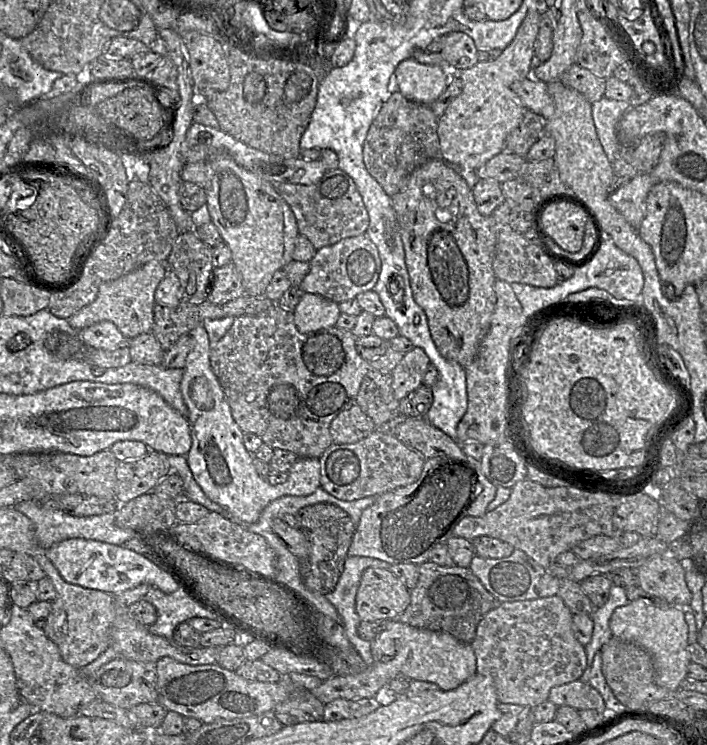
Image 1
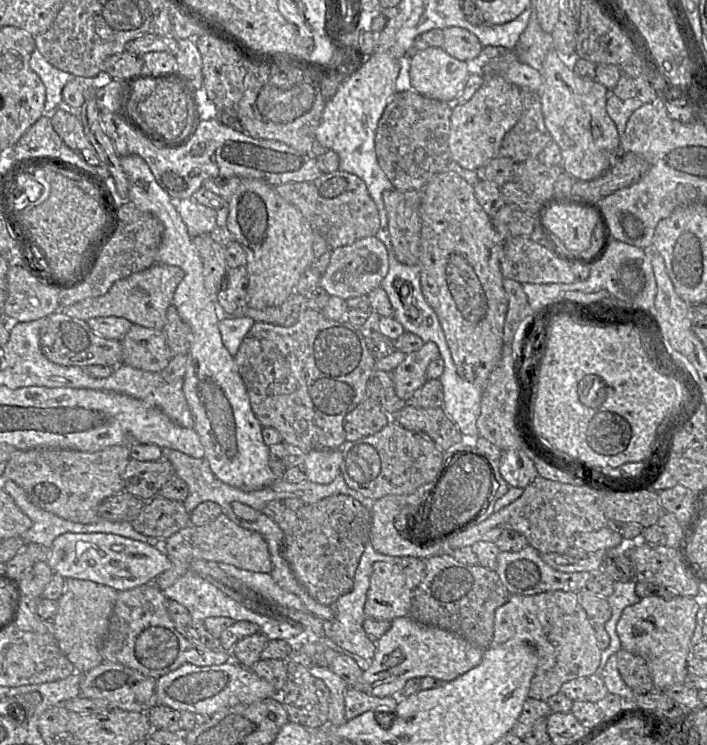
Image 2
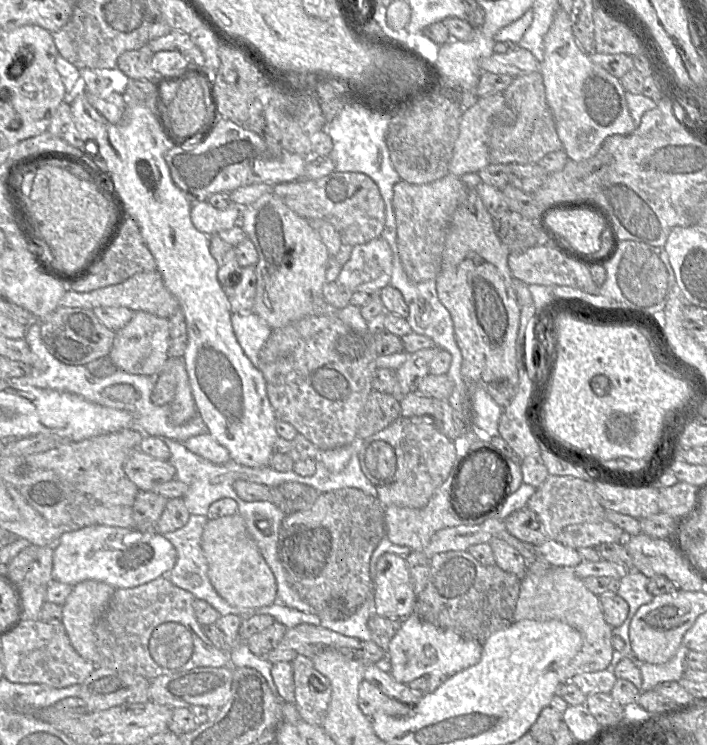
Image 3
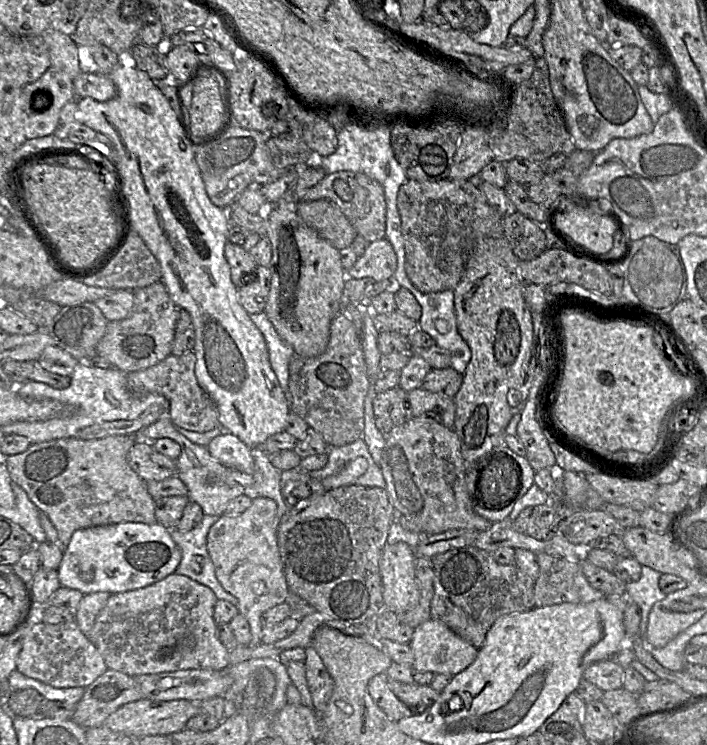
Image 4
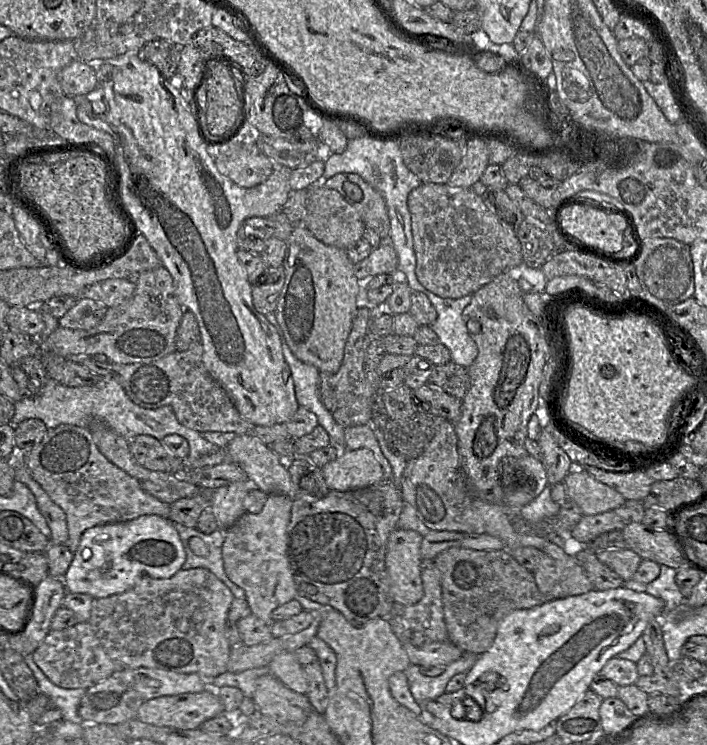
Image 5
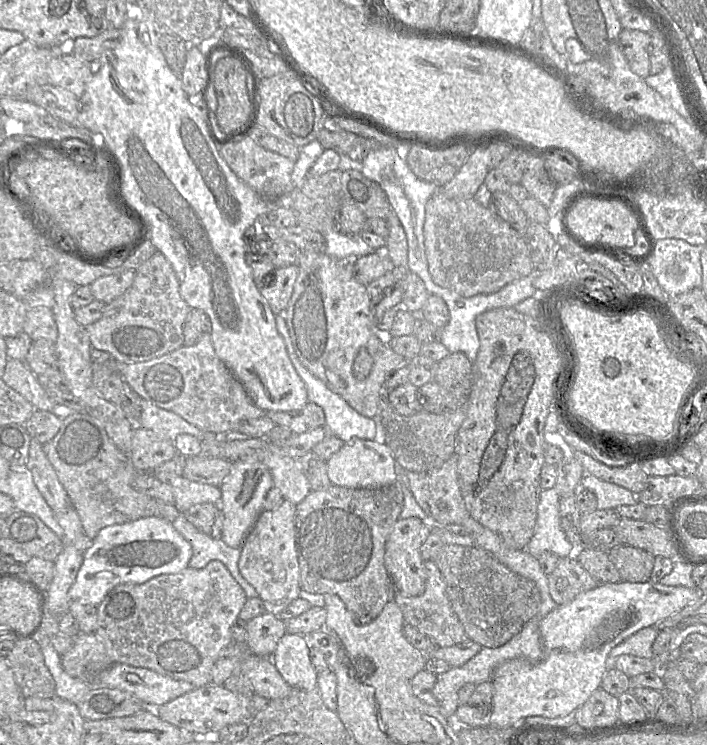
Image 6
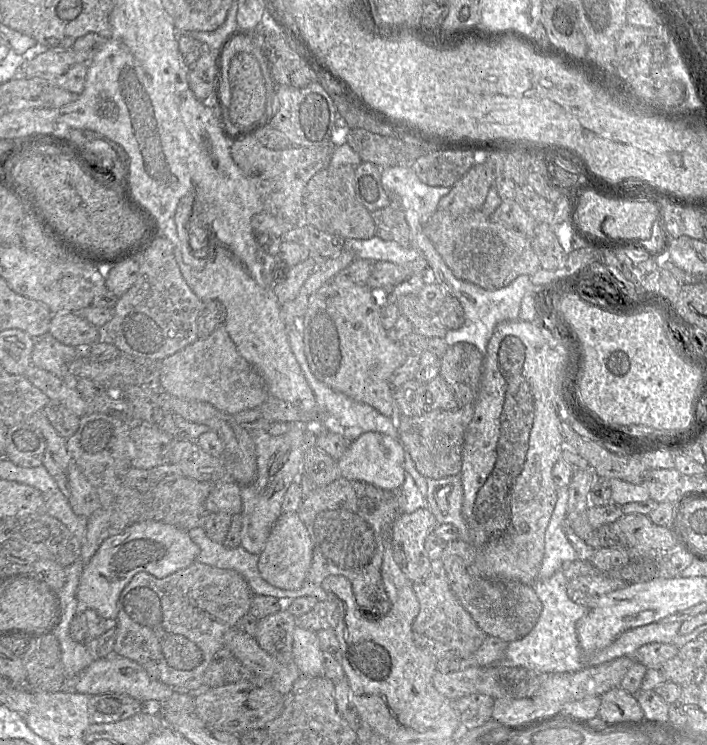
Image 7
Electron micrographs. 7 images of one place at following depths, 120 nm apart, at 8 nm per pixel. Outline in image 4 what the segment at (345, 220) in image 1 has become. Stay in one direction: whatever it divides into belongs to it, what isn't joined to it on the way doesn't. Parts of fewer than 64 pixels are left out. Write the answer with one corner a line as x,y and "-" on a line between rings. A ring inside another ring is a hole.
338,171
327,174
316,185
309,188
299,202
326,199
334,202
349,220
357,235
368,243
385,238
386,202
382,186
360,172

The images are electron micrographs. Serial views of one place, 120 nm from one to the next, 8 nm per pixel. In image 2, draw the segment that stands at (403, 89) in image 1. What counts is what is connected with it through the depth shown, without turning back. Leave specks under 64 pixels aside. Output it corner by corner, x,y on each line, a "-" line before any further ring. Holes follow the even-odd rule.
428,46
407,60
397,78
397,90
413,89
419,94
442,102
453,104
463,91
470,74
477,63
467,63
450,56
443,47

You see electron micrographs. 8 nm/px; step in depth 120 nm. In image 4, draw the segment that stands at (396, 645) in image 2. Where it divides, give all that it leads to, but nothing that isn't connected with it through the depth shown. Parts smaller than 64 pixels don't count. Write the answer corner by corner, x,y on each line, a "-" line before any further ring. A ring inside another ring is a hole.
429,619
414,629
409,643
414,662
414,672
432,672
434,674
449,674
454,676
470,666
478,656
479,650
469,642
460,638
445,624

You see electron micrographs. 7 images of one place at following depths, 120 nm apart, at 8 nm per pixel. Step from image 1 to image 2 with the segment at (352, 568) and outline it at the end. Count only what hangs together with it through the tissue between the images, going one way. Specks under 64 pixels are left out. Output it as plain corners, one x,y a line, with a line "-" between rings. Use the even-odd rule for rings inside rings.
368,543
356,569
352,590
349,593
339,597
331,605
334,611
334,618
332,620
324,620
323,622
325,637
331,639
345,651
353,654
354,656
360,657
361,659
371,660
374,657
376,644
367,636
362,626
362,623
366,618
364,614
364,604
370,585
370,576
372,573
373,564
379,561
399,564
401,559
402,557
381,554

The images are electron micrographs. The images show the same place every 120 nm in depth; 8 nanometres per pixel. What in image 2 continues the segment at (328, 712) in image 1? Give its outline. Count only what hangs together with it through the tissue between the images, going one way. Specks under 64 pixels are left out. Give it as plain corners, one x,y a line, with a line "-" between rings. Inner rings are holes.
349,687
345,693
345,717
350,720
369,710
393,714
398,701
397,696
376,697

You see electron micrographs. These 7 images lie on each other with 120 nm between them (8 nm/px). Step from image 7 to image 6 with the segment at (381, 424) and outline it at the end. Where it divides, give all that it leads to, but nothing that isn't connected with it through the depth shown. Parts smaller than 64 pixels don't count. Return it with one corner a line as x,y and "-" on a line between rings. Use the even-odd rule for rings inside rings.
277,314
275,320
277,330
285,343
287,354
296,372
305,383
308,402
317,404
324,410
324,427
328,429
329,435
334,435
338,437
344,443
348,443
353,439
374,440
379,443
384,443
383,429
381,428
377,420
359,414
342,397
330,390
322,380
315,377
306,367
304,367
295,353
284,317
280,316
280,314

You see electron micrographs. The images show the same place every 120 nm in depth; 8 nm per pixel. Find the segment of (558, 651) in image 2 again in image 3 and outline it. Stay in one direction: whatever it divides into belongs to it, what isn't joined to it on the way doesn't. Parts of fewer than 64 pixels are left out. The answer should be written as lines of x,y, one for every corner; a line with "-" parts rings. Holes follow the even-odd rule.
552,566
542,573
527,573
521,580
519,598
513,621
558,620
577,630
582,637
582,647
568,665
560,671
560,684
567,683
578,674
607,669
614,648
611,639
613,627
604,619
599,596
587,589
582,579
575,575
574,567

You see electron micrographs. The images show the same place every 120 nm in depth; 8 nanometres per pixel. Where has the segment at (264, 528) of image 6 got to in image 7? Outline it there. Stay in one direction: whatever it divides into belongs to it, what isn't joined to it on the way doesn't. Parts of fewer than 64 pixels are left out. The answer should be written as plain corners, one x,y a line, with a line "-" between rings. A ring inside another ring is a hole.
298,512
282,513
258,556
259,573
272,586
283,590
296,590
306,582
312,562
312,542

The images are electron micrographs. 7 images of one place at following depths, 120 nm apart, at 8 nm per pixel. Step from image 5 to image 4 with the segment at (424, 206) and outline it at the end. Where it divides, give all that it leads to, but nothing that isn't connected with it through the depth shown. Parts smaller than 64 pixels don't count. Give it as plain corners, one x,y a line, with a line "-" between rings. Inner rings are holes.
444,179
436,182
408,180
397,194
397,209
405,250
405,272
415,288
423,293
454,290
460,282
465,264
477,243
483,239
503,237
503,218
486,201
484,194
468,180

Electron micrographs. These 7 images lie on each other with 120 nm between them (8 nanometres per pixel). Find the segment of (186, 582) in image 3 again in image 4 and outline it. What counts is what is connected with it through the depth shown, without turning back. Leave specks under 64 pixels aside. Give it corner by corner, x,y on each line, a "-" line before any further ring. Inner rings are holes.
205,515
202,521
189,531
170,529
170,536
182,554
174,574
187,576
207,586
218,600
236,605
237,599
228,593
216,578
214,565
207,550
207,534
219,517

